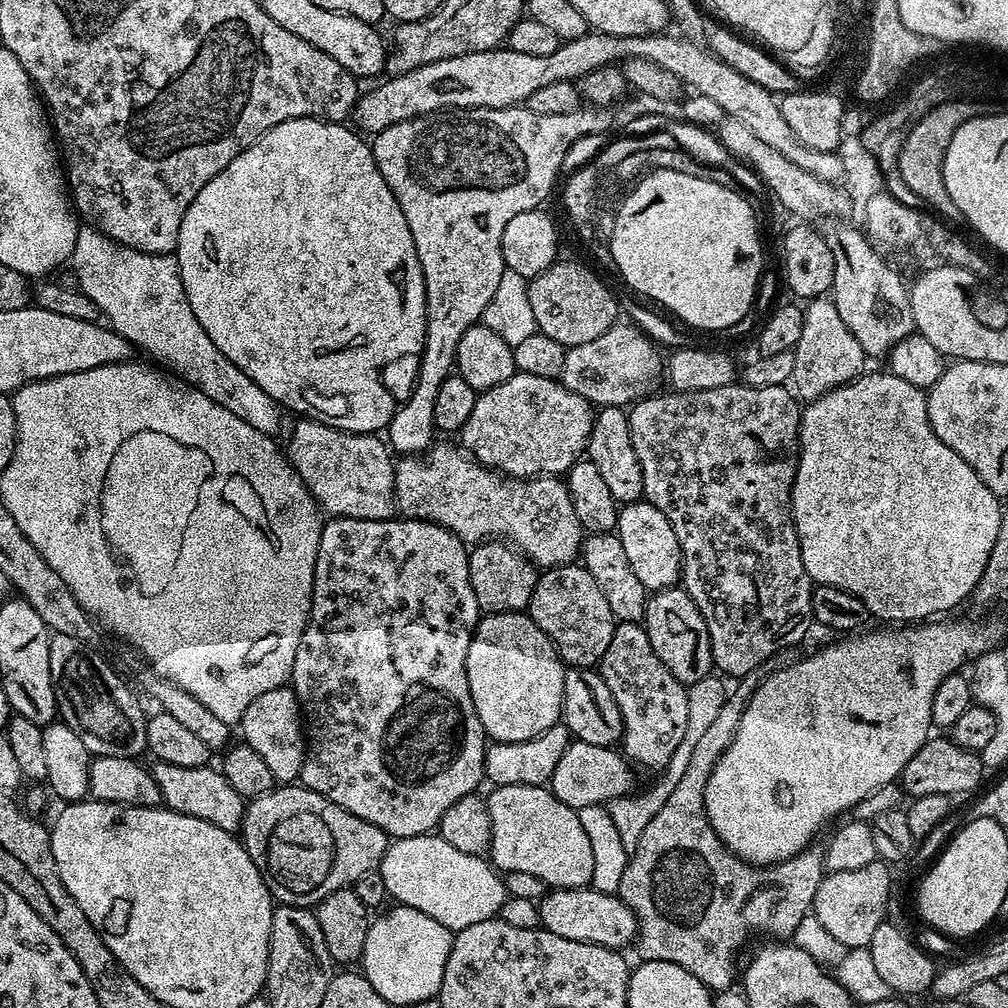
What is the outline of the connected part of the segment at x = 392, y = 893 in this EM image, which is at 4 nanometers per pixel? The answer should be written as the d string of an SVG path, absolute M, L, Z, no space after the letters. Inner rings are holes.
M439 834L393 839L384 851L378 871L382 874L382 882L386 882L389 897L397 905L430 914L434 922L442 922L442 926L446 926L453 934L462 931L466 926L474 926L474 922L493 919L506 899L501 873L484 856L462 854L462 850L450 846L450 842L443 840Z

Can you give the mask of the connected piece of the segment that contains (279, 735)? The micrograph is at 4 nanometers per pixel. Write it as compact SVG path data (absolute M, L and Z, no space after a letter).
M291 687L266 690L266 694L254 698L250 706L246 706L246 714L242 714L238 725L243 743L248 744L266 761L273 781L299 781L304 750L306 747L306 724L302 719L300 699Z

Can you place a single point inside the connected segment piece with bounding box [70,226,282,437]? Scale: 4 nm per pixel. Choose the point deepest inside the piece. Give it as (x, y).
(140, 293)

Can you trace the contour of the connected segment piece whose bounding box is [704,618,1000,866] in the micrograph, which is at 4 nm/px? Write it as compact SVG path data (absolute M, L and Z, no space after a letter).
M936 618L931 622L916 622L911 626L892 626L889 632L861 631L859 634L848 634L837 644L828 644L821 652L813 656L804 656L797 664L788 664L777 670L773 676L764 676L754 694L748 699L742 718L738 722L738 730L730 742L730 746L718 758L704 791L704 805L712 829L718 834L720 841L736 856L741 856L747 864L767 866L777 864L796 856L803 848L817 839L816 836L824 828L827 820L835 816L851 813L856 803L874 794L882 786L893 783L899 777L900 771L918 754L920 747L930 738L933 731L930 718L930 702L934 702L934 690L950 674L961 671L976 657L993 651L1000 640L1000 628L994 621L988 620L983 624L980 620L948 620L952 618Z

